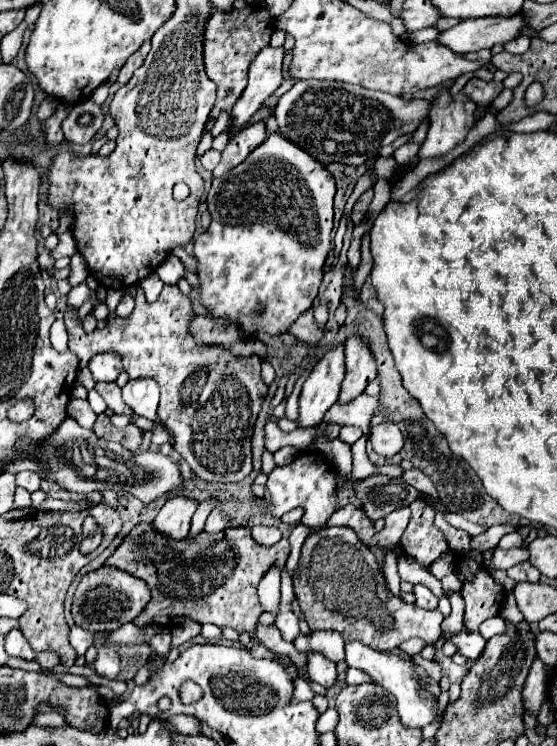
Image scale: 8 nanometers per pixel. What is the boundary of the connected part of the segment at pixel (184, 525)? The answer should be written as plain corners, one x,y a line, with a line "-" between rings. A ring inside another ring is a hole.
169,497
151,525
157,533
163,533
165,537
171,537
175,541
185,539
195,509
197,503
189,497

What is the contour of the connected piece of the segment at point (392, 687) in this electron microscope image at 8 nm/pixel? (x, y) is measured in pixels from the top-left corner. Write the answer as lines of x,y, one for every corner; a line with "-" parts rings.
351,641
351,643
345,643
345,661
349,667
361,669
367,675
371,675
377,685
385,687
397,699
397,711
399,711
401,723
405,727
423,729
425,725
429,725
437,719
435,697
431,697
425,689
421,689
423,677
419,677
415,673
415,663
411,659
401,659
399,655
393,655
393,653
381,653
359,641

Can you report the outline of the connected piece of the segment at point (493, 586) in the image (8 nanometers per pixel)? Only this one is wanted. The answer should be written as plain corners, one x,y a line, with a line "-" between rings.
479,569
469,581
461,587
461,597
465,601
465,627
477,631
479,625
499,613
503,599
503,587
493,581
487,569

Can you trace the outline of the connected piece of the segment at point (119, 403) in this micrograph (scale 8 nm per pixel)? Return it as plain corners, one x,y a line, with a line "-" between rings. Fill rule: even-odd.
95,383
95,389
97,389
99,395
105,399
107,407
113,409
113,413
133,415
133,411
123,403
123,399
121,399
121,389
119,389
115,383

